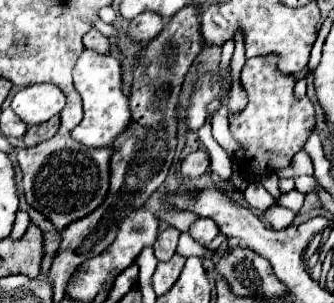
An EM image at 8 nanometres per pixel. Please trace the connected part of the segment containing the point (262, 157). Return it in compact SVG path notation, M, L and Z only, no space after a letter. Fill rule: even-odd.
M274 53L248 59L240 71L240 85L248 95L248 103L242 111L230 113L228 123L234 139L242 149L242 165L246 177L264 177L290 165L292 155L304 147L308 129L314 127L314 105L308 97L296 97L296 77L280 73Z

